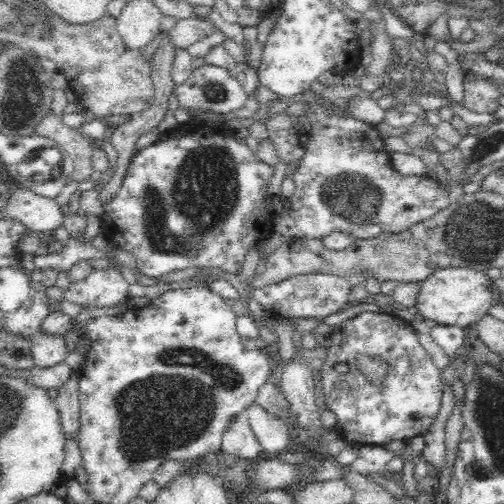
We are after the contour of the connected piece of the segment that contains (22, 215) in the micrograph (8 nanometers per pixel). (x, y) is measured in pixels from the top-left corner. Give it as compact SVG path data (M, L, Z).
M18 186L14 198L6 208L6 216L22 224L25 229L41 233L52 232L65 218L54 199L34 193L34 189Z

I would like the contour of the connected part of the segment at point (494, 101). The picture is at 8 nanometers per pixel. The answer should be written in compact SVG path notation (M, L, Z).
M474 79L463 82L463 99L462 106L472 110L472 112L487 112L493 114L498 108L498 98L501 94L498 87L494 87L490 81L482 81L482 79Z

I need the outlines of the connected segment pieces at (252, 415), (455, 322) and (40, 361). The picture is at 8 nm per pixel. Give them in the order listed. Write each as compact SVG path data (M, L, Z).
M257 402L244 410L253 434L266 453L276 455L286 451L293 443L293 432L285 422L272 413L266 412Z
M462 267L441 268L432 272L421 283L415 307L420 316L434 320L437 324L455 326L460 333L464 328L480 320L492 306L494 300L492 284L485 271Z
M41 328L31 338L31 351L36 366L46 368L64 360L68 350L64 336L44 332Z

